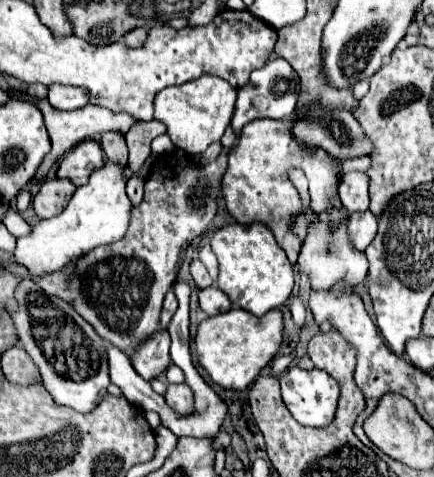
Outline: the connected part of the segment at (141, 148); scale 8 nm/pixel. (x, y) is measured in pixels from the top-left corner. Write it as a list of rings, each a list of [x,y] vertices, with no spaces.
[[[155,120],[155,129],[147,129],[148,123],[146,123],[146,128],[144,125],[134,125],[128,133],[126,133],[126,141],[128,141],[128,149],[130,149],[130,159],[128,159],[128,167],[132,171],[138,171],[146,157],[150,155],[150,143],[154,137],[166,133],[166,127],[162,125],[162,122]]]

